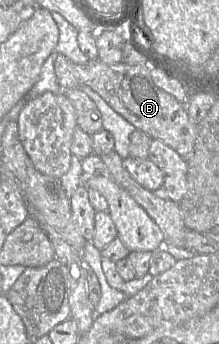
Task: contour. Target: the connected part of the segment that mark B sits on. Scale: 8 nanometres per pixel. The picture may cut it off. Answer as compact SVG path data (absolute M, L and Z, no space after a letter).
M62 54L54 62L55 74L62 89L88 86L97 92L117 113L153 139L161 140L186 161L190 159L197 138L197 125L192 123L187 105L155 85L150 66L128 65L123 62L106 64L99 59L76 64Z

